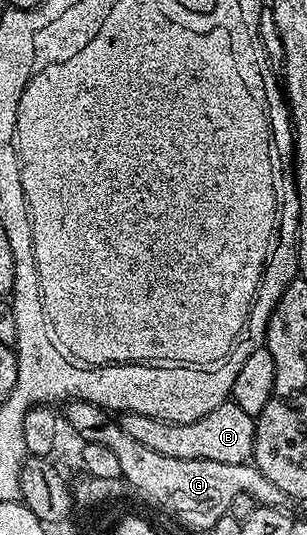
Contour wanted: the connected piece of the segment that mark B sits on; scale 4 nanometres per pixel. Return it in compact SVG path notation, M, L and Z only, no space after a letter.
M230 399L193 423L170 425L161 419L149 419L149 415L136 413L122 414L118 423L121 431L126 431L135 442L173 459L209 459L213 463L246 465L255 451L255 418L245 415L245 411Z

